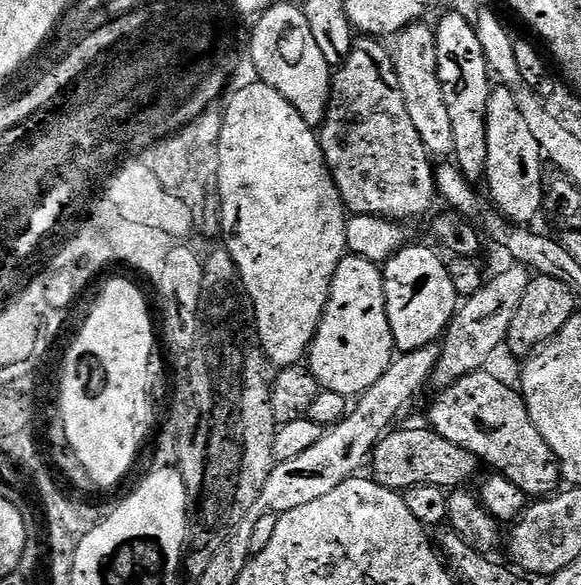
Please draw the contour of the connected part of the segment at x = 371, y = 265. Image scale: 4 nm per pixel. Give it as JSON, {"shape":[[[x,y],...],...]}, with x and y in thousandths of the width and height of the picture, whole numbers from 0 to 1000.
{"shape":[[[601,434],[573,474],[566,511],[539,590],[528,607],[530,631],[554,662],[596,677],[620,677],[680,610],[676,569],[663,525],[663,470],[647,448]]]}

